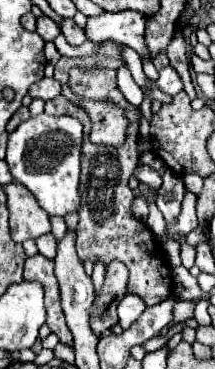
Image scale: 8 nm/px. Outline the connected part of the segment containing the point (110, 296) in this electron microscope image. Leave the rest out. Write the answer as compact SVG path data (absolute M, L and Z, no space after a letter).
M112 261L106 267L106 281L92 307L92 329L96 335L108 331L118 323L116 305L126 295L126 283L128 283L128 267L124 263Z

